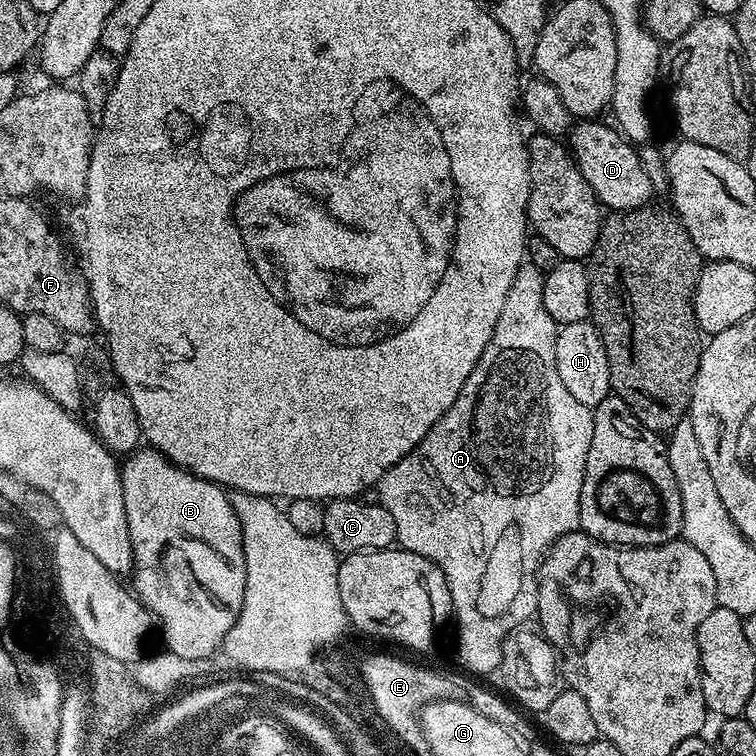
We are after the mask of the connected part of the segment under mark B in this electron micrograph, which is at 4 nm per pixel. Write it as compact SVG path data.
M151 446L141 447L131 453L123 461L120 469L120 481L122 482L122 502L126 502L126 526L130 536L130 546L132 547L132 566L134 577L136 576L135 595L141 604L149 610L155 608L208 608L208 620L172 620L164 628L164 640L167 651L182 655L183 658L209 659L211 652L223 645L226 634L234 626L238 614L242 610L244 601L244 591L246 590L246 558L244 557L244 547L242 546L242 530L238 522L238 514L234 514L234 506L230 506L228 492L221 485L213 484L210 480L204 480L201 476L196 476L192 472L187 472L185 468L179 468L177 464L168 460L161 452L156 451Z

